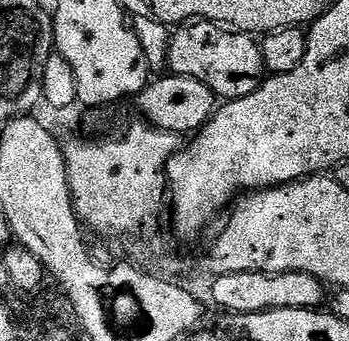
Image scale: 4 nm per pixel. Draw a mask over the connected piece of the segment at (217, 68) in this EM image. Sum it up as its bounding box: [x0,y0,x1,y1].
[167,20,265,101]

